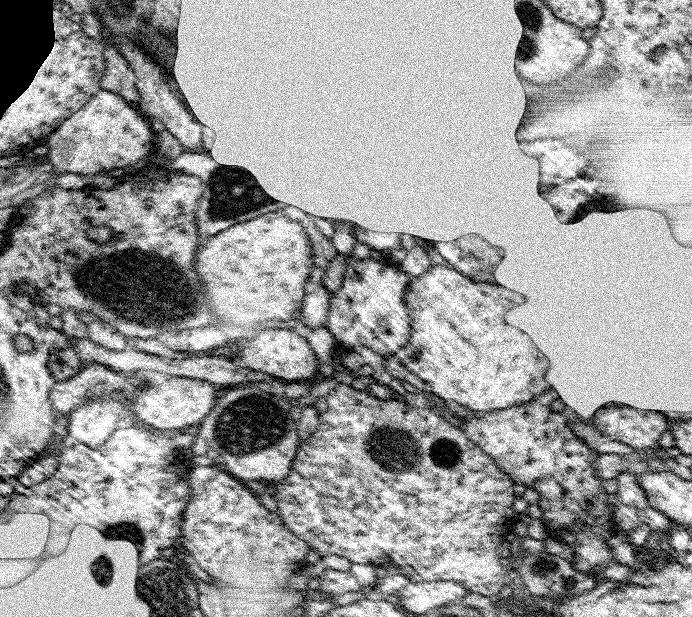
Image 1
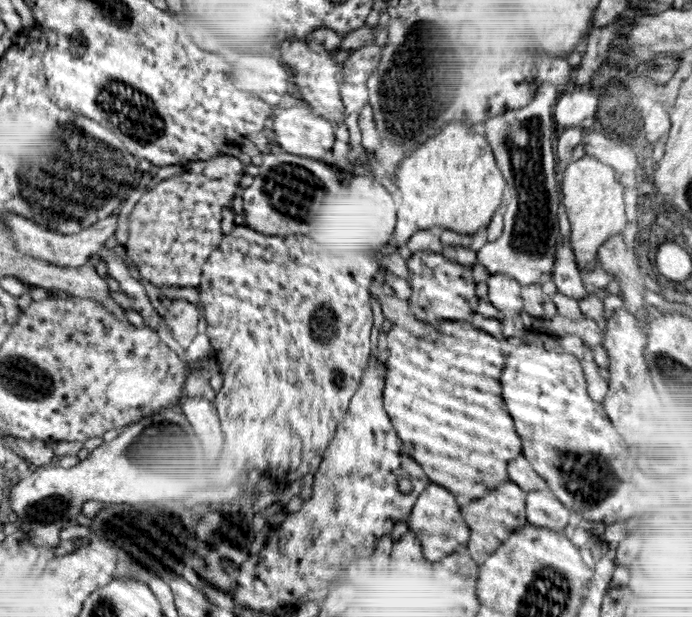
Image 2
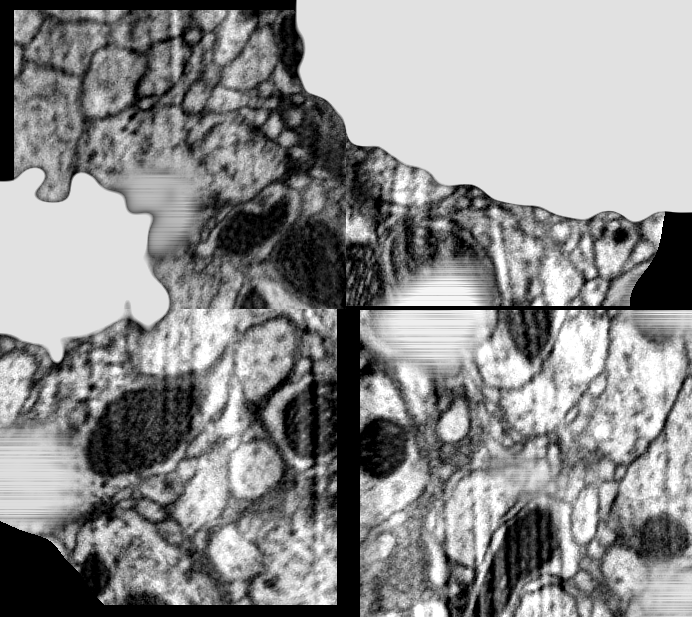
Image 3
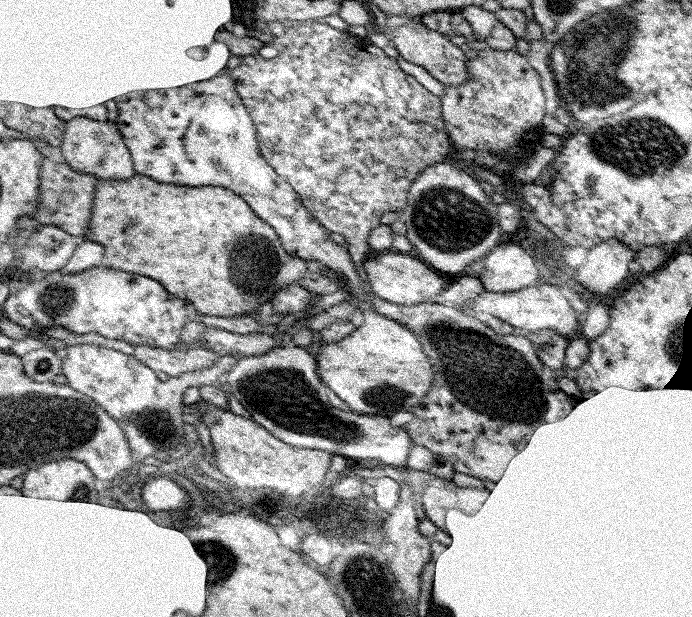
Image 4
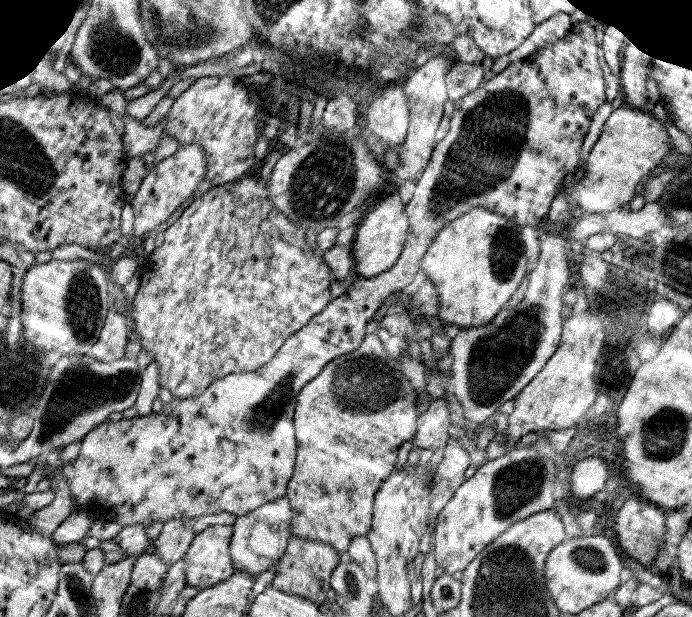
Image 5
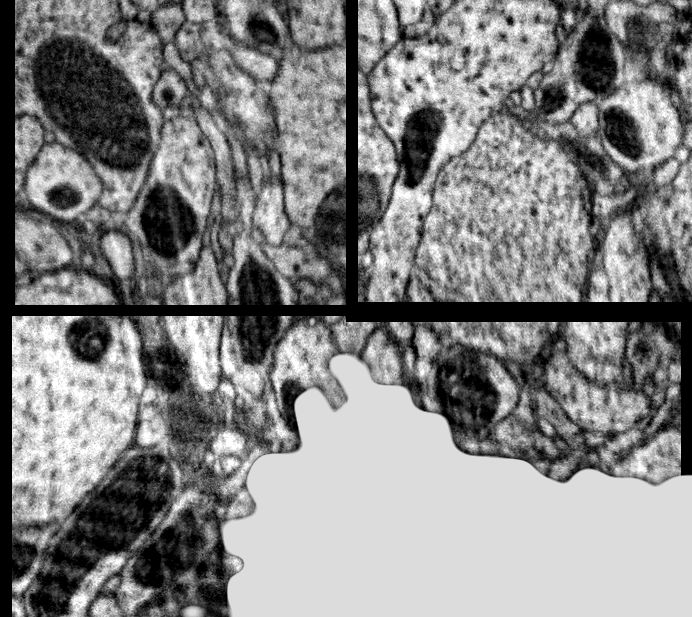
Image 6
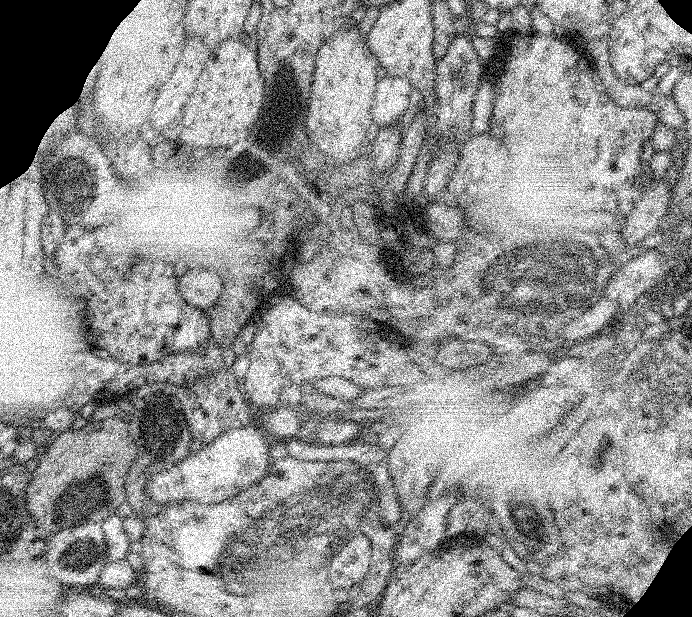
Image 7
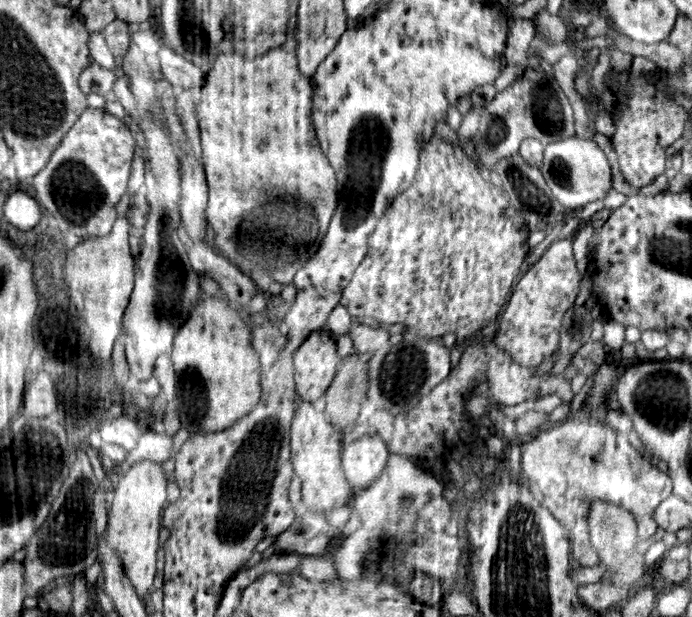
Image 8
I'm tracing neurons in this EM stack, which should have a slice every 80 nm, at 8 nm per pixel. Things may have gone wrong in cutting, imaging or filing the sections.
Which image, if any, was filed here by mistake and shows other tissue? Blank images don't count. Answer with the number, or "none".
7

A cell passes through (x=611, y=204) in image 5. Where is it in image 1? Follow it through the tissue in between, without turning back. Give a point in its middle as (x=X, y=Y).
(x=101, y=135)

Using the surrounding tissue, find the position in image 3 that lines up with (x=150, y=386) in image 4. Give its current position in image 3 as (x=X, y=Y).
(x=563, y=410)

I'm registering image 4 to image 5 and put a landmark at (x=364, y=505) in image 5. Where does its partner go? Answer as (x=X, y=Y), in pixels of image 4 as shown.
(x=131, y=263)

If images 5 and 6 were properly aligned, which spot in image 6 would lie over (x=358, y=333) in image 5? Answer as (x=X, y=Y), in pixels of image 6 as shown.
(x=373, y=246)

